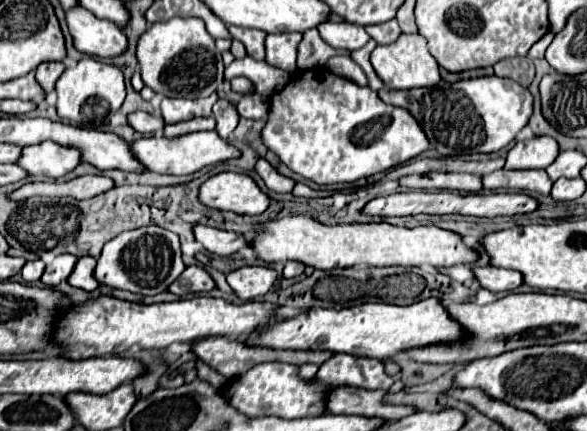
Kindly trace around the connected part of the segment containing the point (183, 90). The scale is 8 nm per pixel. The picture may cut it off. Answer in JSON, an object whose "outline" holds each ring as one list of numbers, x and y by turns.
{"outline":[[173,17,165,23,151,25,137,41,137,59,139,59,141,77,143,77,145,85,163,97,185,97,185,99,209,97,223,83,223,69,225,67,221,61,221,53,217,51,213,37,205,31,205,25,201,23,201,19]]}

